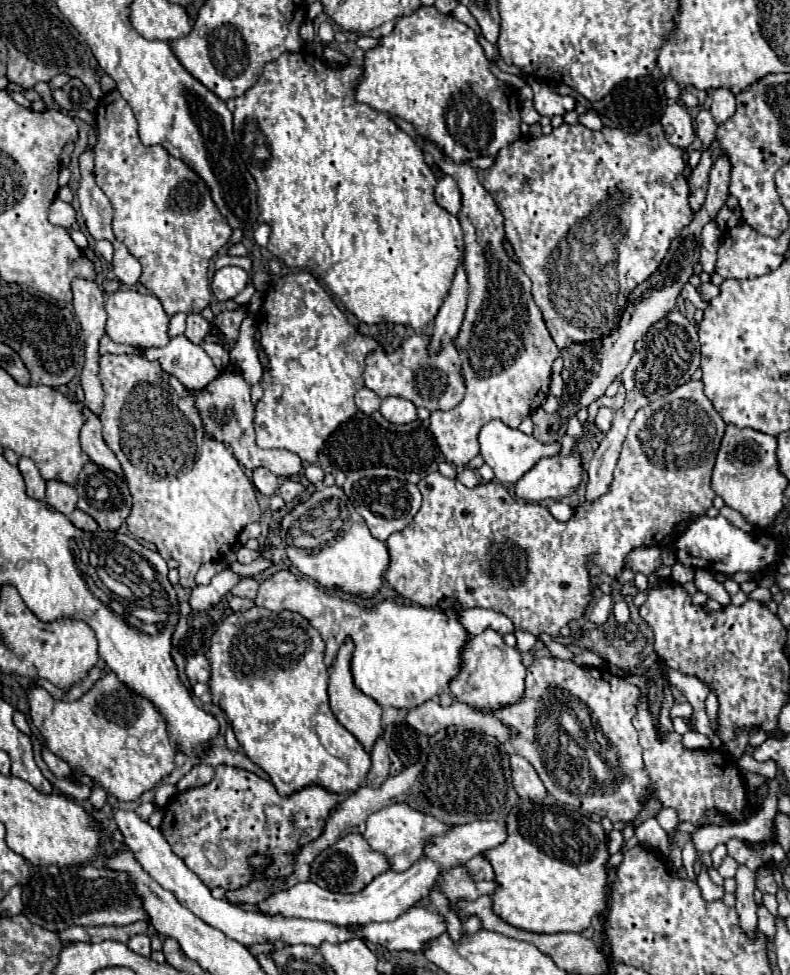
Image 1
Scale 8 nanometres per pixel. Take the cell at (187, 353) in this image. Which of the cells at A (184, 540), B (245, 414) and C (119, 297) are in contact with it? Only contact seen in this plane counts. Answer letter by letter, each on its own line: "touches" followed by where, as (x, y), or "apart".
A: touches (166, 371)
B: touches (206, 385)
C: touches (158, 346)

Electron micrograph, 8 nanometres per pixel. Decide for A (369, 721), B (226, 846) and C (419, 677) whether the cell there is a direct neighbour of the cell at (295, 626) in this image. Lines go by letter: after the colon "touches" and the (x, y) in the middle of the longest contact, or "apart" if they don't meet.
A: touches (338, 720)
B: touches (302, 788)
C: touches (306, 620)

